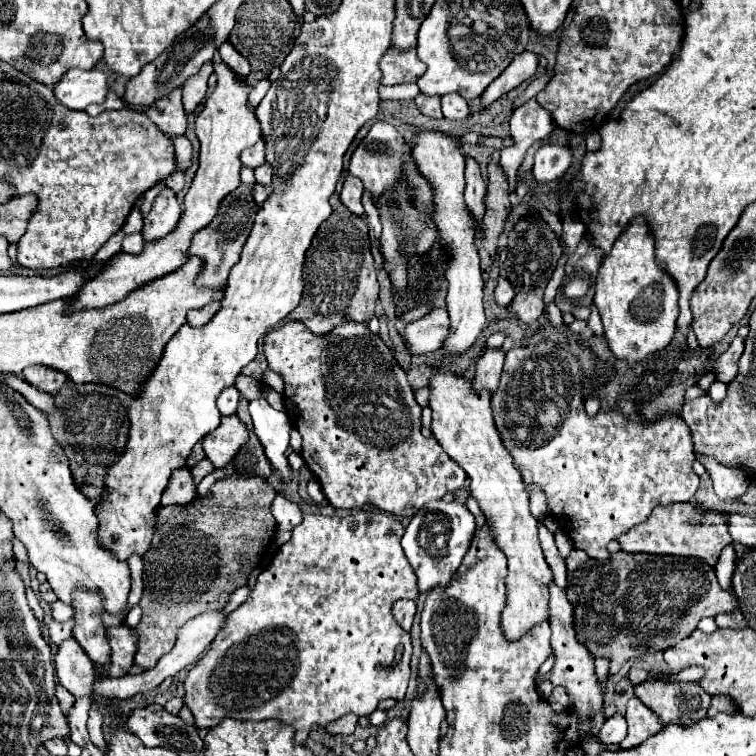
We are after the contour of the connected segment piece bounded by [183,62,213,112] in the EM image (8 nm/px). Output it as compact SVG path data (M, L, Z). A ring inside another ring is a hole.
M207 62L193 78L183 84L183 104L187 112L193 112L207 92L207 80L213 74L213 62Z

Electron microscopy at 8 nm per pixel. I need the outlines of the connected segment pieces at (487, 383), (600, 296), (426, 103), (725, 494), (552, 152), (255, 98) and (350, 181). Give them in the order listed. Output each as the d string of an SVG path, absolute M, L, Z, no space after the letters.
M501 348L499 350L485 350L481 354L481 358L477 360L475 378L473 378L473 390L475 392L487 390L493 394L497 390L503 360L505 360L505 352Z
M641 218L633 220L601 262L595 284L595 306L603 320L609 350L613 350L617 358L625 358L625 362L631 366L641 362L641 358L647 358L649 354L669 346L679 316L679 294L675 282L665 270L657 266L653 244L655 242L649 234L647 222Z
M419 94L415 100L417 108L431 118L441 118L441 98L439 96L427 96L427 94Z
M697 456L697 460L703 462L707 472L711 474L711 480L713 480L713 486L715 486L715 494L719 496L719 500L733 502L733 500L739 500L745 494L745 490L747 490L747 476L741 470L727 468L727 466L719 464L713 458Z
M545 144L535 154L533 176L539 184L547 184L547 182L561 178L569 166L571 166L571 150L569 148Z
M264 77L257 85L252 89L249 94L248 106L252 110L261 102L262 98L268 92L271 87L271 83L268 77Z
M347 174L345 182L343 182L343 190L341 190L341 202L357 216L363 214L361 196L363 196L363 182L359 178L355 178L353 174Z

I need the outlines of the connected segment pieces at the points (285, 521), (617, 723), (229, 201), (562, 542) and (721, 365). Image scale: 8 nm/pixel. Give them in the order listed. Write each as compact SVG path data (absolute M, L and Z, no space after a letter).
M277 492L273 504L271 504L271 512L277 520L277 528L279 530L293 530L297 524L301 524L301 508L291 502L289 498L285 498L281 492Z
M613 714L611 718L605 720L605 724L601 726L601 730L597 732L597 740L601 744L619 744L627 734L627 724L625 724L625 718L621 714Z
M241 184L237 190L233 190L233 194L225 196L221 200L221 206L219 206L213 222L209 226L205 226L205 230L199 230L199 234L193 234L191 246L187 250L187 258L197 256L203 262L201 272L197 276L197 284L201 288L215 288L215 290L225 288L229 270L239 262L239 254L245 246L249 232L251 232L257 210L259 210L259 206L255 204L255 200L251 196L251 186Z
M557 532L557 534L555 534L555 542L557 542L557 548L559 548L561 556L567 558L567 556L571 554L571 550L573 550L573 544L571 544L569 536L567 536L565 532Z
M737 336L731 346L727 348L727 352L719 358L715 358L715 366L713 366L713 372L717 372L717 380L729 384L735 376L737 376L737 362L743 354L743 348L745 348L745 340L741 336Z

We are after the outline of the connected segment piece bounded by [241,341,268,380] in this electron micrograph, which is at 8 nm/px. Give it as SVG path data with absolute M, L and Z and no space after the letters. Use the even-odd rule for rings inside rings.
M263 341L260 342L258 346L259 354L256 356L255 360L247 364L245 366L245 370L241 370L245 376L253 376L253 378L257 378L257 380L261 380L261 376L263 376L264 372L268 368L267 360L263 353Z

